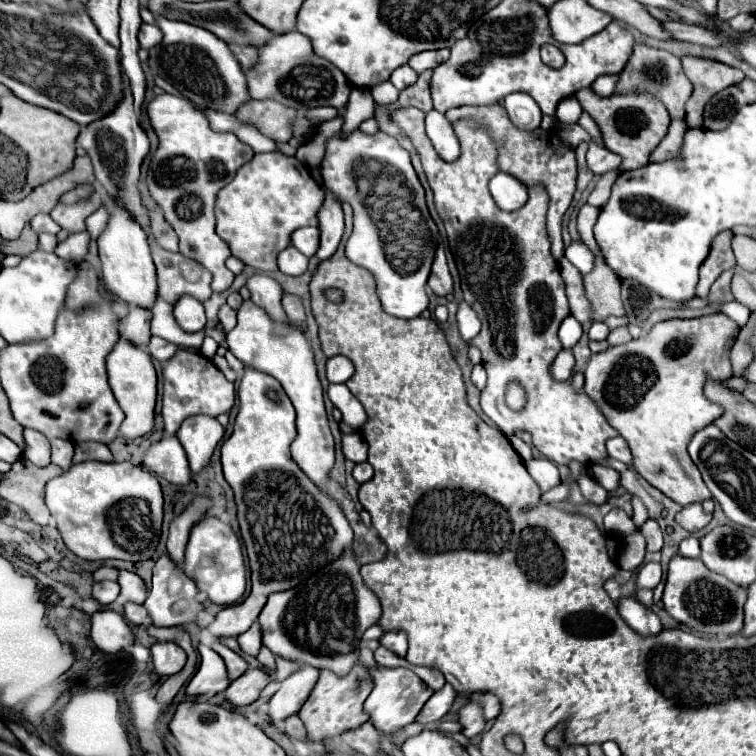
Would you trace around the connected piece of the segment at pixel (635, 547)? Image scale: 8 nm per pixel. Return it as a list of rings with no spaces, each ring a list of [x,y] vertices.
[[[635,532],[633,536],[625,538],[625,548],[619,558],[619,566],[623,570],[633,572],[643,564],[643,558],[645,558],[645,538],[641,536],[641,532]]]

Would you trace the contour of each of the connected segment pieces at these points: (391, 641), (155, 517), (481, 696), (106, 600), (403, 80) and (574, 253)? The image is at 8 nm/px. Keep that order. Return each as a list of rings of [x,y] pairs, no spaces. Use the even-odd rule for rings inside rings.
[[[389,630],[381,636],[381,646],[393,650],[399,656],[405,656],[405,634],[401,630]]]
[[[87,460],[73,464],[45,488],[45,502],[65,546],[85,560],[149,560],[163,522],[163,494],[157,478],[131,462]]]
[[[477,692],[477,694],[471,694],[469,702],[475,702],[483,708],[483,716],[485,720],[493,720],[497,714],[499,714],[499,700],[489,694],[489,692]]]
[[[97,582],[93,586],[93,598],[101,604],[107,606],[119,596],[119,584],[117,582]]]
[[[403,64],[403,66],[399,66],[393,74],[391,74],[391,84],[397,88],[397,90],[403,90],[403,88],[407,88],[407,86],[411,86],[411,84],[415,84],[415,80],[417,80],[417,74],[409,68],[409,64]]]
[[[573,242],[569,248],[565,248],[565,258],[581,272],[587,274],[593,270],[593,254],[587,250],[583,242]]]

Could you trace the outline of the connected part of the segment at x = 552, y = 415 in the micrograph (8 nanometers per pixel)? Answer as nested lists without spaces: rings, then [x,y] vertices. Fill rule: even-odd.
[[[401,108],[393,112],[393,120],[401,126],[401,130],[411,138],[413,146],[421,156],[423,170],[427,172],[429,186],[435,194],[435,208],[445,224],[449,248],[457,262],[457,270],[461,274],[461,288],[463,300],[479,314],[483,324],[481,332],[471,338],[467,344],[477,346],[483,356],[483,368],[487,370],[487,388],[481,392],[481,410],[495,422],[495,426],[505,434],[513,436],[517,430],[531,434],[531,444],[551,462],[555,464],[569,464],[573,460],[591,466],[607,458],[605,440],[617,436],[617,432],[607,424],[605,416],[599,412],[591,400],[581,394],[573,392],[569,382],[555,382],[549,376],[549,366],[563,348],[557,330],[565,316],[569,316],[569,304],[565,296],[565,284],[559,274],[559,264],[551,258],[549,238],[545,230],[545,212],[547,212],[547,192],[543,186],[529,189],[529,198],[525,206],[515,212],[503,212],[495,206],[487,180],[497,174],[497,150],[491,136],[473,126],[467,120],[459,120],[457,124],[457,138],[463,140],[461,154],[455,162],[445,162],[437,150],[431,146],[431,140],[425,134],[425,114],[417,108]],[[519,382],[525,388],[525,406],[521,410],[507,408],[505,392],[507,384]]]

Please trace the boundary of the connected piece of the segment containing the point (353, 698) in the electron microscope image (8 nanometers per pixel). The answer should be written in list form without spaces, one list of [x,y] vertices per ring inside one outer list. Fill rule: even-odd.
[[[361,646],[359,660],[355,662],[355,668],[351,668],[351,672],[347,676],[339,678],[331,670],[321,670],[319,680],[317,680],[311,696],[307,698],[307,702],[299,710],[299,718],[303,720],[305,730],[307,730],[307,736],[309,736],[311,742],[325,744],[325,740],[331,740],[335,736],[341,736],[347,730],[355,730],[363,722],[369,720],[369,714],[363,710],[363,702],[365,702],[365,698],[373,690],[371,670],[375,666],[377,664],[373,660],[373,652],[369,648],[365,648],[365,646]]]

